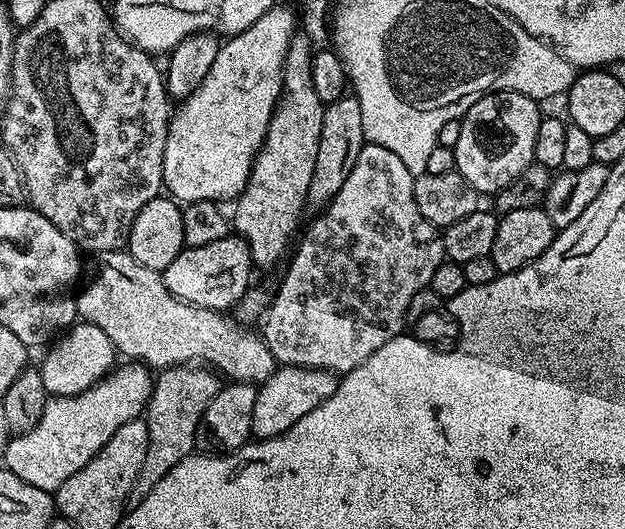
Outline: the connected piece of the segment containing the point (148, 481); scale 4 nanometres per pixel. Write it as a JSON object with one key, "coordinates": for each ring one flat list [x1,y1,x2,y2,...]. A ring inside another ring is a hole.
{"coordinates":[[173,368,159,371,155,375,152,395,148,398,146,407,148,451,146,452,146,460,142,464,142,472,138,472,136,483,132,485,130,498,133,503,140,502,146,496,150,496,150,488,154,488,154,484,158,484,158,480,162,480,162,476,166,476,166,472,170,472,170,468,174,468,174,464,178,464,197,449,196,430,200,427,200,421,206,408,210,408,210,400,214,400,221,385,221,379,208,368]]}

